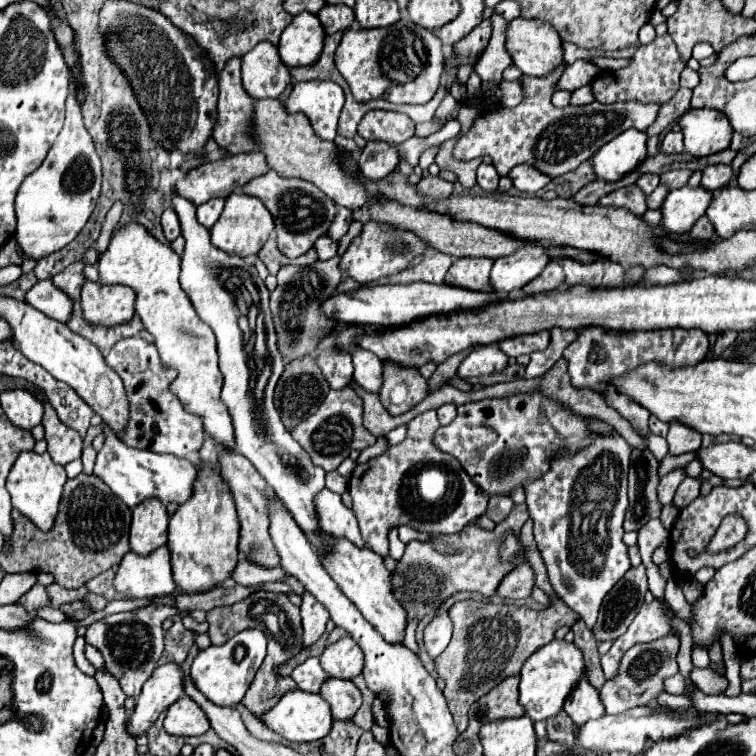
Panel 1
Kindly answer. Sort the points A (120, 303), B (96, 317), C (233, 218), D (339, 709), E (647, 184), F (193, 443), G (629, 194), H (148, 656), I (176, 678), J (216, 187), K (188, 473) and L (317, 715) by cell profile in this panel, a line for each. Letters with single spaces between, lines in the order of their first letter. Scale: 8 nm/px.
A B
C
D
E
F
G
H
I
J
K
L

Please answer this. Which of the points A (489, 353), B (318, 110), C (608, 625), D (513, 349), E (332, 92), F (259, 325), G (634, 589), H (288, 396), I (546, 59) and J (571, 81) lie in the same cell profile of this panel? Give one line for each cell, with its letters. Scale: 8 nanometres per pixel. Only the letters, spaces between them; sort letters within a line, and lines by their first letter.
A
B E
C G
D
F
H
I
J

